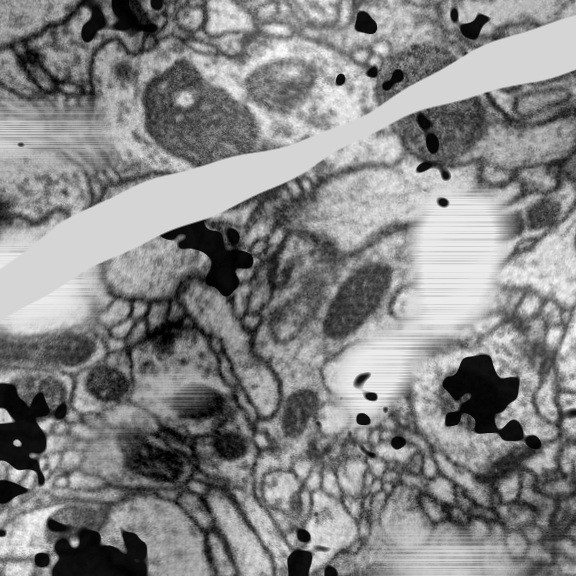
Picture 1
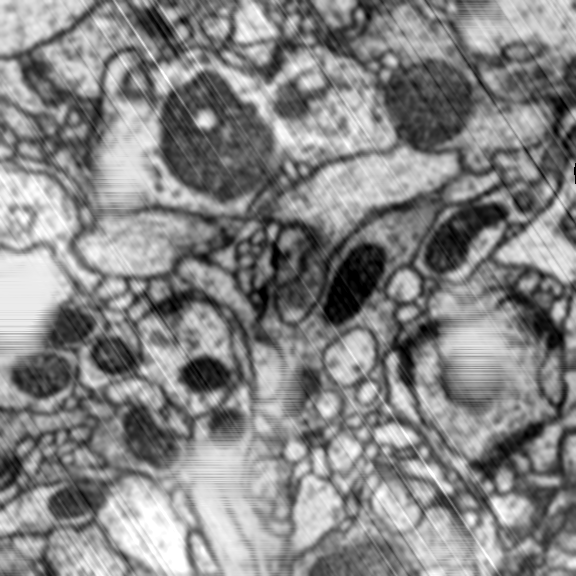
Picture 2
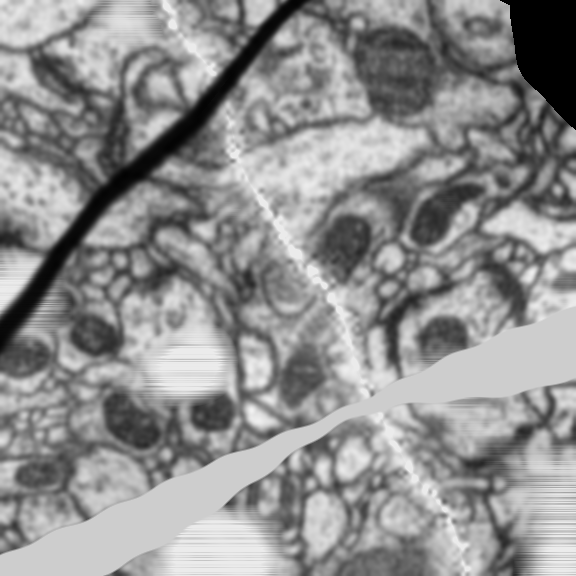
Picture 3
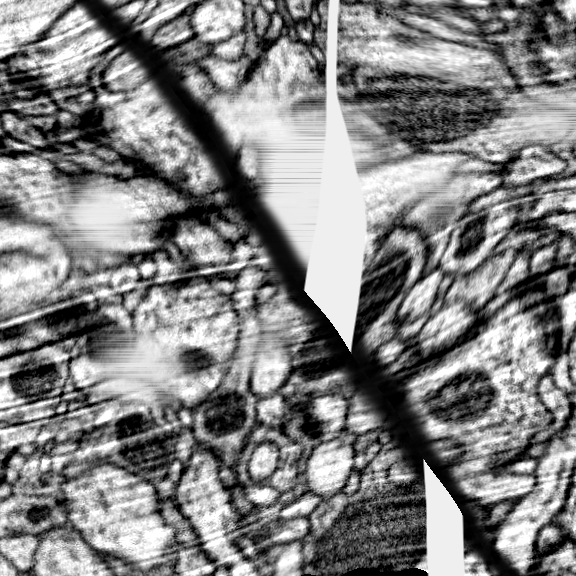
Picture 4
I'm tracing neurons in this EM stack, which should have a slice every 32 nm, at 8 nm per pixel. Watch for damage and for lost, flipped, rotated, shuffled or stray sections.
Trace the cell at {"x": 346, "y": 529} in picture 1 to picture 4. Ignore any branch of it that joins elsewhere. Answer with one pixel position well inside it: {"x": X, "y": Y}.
{"x": 331, "y": 464}

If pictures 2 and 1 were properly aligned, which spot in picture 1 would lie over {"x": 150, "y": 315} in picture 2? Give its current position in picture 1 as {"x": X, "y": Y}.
{"x": 143, "y": 343}

